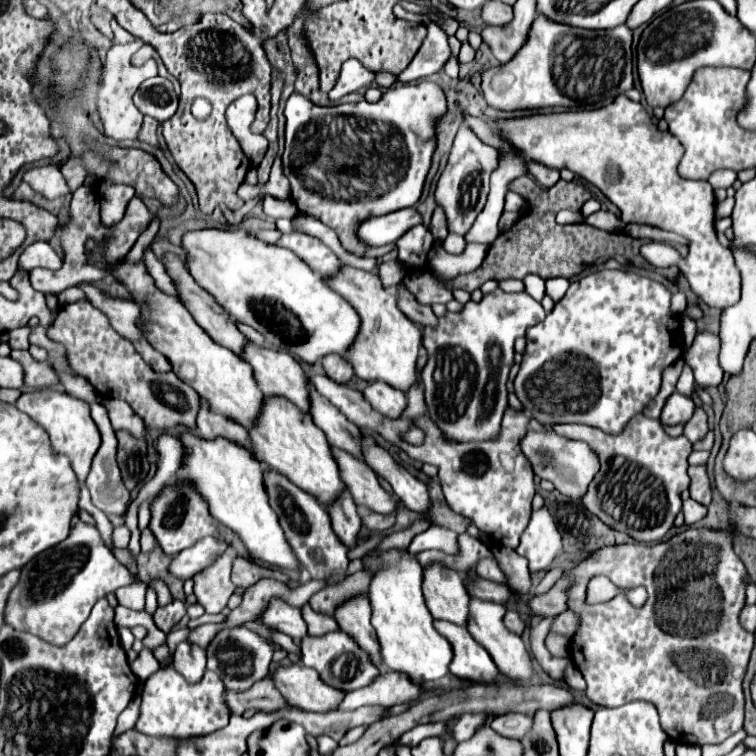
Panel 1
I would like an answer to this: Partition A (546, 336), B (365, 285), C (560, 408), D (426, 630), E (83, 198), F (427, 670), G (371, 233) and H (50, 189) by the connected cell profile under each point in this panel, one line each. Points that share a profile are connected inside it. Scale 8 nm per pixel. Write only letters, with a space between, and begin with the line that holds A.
A C
B
D F
E
G
H

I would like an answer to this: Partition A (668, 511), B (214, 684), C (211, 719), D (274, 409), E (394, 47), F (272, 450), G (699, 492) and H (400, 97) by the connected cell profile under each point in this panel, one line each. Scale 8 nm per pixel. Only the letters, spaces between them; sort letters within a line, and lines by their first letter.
A
B C
D F
E
G
H

